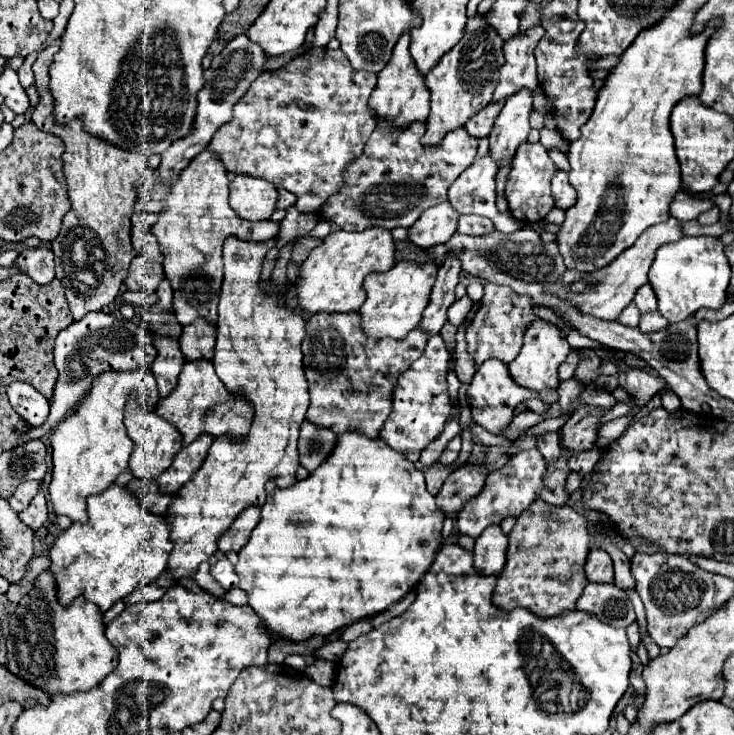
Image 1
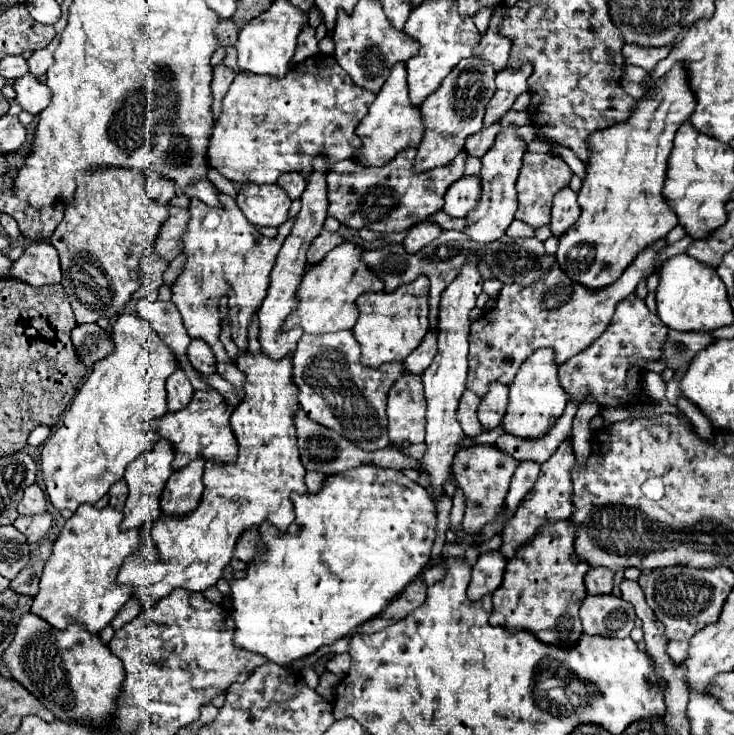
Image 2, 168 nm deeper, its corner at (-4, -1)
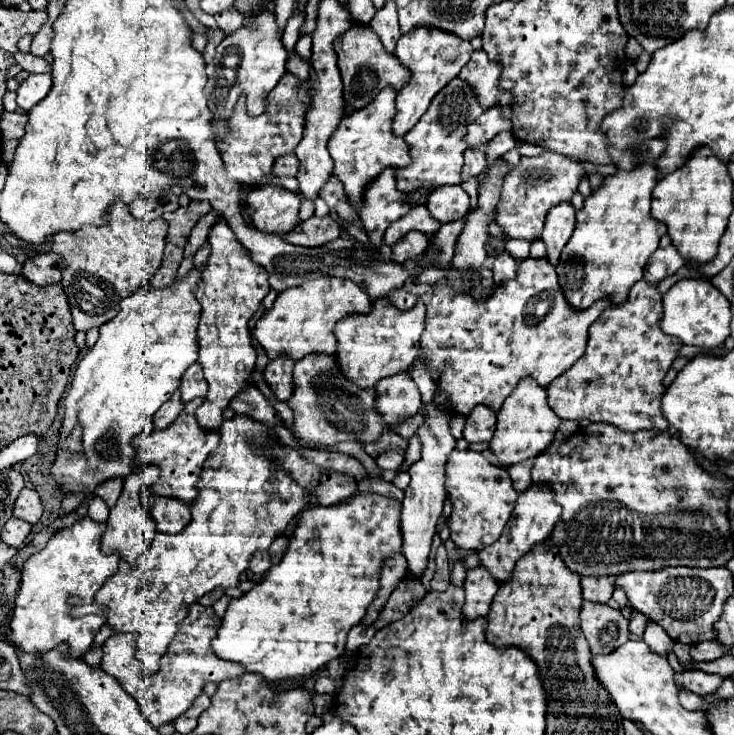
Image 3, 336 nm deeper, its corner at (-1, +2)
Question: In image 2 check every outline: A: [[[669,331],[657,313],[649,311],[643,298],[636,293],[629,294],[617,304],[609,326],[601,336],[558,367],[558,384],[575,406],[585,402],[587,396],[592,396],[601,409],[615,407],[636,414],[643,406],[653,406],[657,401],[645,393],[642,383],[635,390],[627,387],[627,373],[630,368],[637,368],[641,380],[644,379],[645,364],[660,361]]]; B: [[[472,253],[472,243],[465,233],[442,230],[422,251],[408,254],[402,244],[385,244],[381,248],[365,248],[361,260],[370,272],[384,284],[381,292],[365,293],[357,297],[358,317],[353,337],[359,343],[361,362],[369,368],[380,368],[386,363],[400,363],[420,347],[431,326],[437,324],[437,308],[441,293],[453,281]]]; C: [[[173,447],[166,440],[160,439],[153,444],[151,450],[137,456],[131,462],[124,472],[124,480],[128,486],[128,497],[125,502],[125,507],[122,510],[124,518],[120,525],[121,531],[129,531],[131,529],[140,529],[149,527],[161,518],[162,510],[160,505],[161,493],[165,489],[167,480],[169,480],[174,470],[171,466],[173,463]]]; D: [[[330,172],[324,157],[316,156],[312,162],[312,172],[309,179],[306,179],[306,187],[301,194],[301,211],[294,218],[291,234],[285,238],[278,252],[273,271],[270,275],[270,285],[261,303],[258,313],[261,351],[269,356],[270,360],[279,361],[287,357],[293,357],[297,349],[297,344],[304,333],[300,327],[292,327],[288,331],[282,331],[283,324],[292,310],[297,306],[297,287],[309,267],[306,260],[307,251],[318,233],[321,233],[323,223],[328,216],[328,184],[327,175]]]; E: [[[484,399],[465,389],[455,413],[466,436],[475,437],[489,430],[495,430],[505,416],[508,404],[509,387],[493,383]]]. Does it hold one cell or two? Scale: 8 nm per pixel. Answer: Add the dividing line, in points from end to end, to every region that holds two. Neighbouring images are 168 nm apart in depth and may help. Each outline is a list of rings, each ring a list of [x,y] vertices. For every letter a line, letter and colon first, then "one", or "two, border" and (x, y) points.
A: one
B: two, border (382, 291), (395, 290), (423, 275), (428, 280), (429, 319)
C: one
D: one
E: two, border (481, 399), (476, 413), (483, 432)

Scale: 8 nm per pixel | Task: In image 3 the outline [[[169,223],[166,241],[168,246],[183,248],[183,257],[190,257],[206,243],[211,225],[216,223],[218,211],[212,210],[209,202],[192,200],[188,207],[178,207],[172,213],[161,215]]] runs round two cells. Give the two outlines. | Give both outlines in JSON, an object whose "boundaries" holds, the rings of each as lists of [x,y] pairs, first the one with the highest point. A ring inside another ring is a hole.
{"boundaries":[[[[192,200],[188,207],[178,207],[172,213],[161,215],[169,223],[166,241],[168,246],[186,246],[192,228],[206,213],[212,210],[209,202]]],[[[211,210],[198,220],[198,223],[192,228],[186,246],[183,247],[183,257],[195,255],[198,249],[206,243],[208,232],[210,231],[211,225],[216,223],[217,216],[219,216],[218,211]]]]}

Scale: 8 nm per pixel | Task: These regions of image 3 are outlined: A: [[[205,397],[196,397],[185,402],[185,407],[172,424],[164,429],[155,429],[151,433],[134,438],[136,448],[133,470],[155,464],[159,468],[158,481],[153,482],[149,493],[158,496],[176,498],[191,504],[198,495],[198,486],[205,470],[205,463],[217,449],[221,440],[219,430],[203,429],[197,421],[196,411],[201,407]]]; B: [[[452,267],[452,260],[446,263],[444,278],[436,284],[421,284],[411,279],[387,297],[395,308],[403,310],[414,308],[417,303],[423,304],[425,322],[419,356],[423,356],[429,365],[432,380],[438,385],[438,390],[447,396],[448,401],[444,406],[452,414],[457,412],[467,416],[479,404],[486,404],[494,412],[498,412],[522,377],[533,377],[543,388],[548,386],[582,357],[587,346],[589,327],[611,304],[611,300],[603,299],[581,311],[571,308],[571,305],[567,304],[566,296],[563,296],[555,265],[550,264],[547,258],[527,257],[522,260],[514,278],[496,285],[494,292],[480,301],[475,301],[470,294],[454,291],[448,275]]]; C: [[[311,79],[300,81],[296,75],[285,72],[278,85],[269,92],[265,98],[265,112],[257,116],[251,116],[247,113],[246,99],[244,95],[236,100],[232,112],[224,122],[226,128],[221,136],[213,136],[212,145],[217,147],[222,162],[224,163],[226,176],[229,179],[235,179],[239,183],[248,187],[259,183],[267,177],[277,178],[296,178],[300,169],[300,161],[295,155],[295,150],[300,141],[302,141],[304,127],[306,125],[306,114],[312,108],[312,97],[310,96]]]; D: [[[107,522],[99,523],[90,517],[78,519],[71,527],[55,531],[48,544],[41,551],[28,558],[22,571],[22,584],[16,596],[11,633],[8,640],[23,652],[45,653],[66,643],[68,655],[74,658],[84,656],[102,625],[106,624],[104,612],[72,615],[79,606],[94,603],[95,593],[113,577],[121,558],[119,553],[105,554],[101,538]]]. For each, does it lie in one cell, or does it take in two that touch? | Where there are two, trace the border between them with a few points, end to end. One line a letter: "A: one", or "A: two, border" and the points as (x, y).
A: one
B: one
C: two, border (294, 153), (283, 153), (273, 163), (271, 171), (273, 175)
D: one

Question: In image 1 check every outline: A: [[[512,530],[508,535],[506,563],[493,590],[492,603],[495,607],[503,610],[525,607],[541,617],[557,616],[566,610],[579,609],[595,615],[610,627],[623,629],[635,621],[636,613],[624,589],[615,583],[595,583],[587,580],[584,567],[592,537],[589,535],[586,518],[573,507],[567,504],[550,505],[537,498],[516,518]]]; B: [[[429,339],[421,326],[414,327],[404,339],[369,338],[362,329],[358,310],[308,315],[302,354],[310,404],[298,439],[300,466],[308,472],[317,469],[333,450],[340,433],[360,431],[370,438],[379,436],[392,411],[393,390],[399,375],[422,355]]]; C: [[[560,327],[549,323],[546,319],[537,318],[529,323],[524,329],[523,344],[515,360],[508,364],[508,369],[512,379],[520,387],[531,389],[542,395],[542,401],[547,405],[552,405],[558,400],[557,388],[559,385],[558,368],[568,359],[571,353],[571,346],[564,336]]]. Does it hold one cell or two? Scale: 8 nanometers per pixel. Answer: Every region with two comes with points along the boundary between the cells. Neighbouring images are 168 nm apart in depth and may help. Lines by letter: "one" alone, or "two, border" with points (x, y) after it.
A: two, border (589, 583), (582, 589), (576, 601), (576, 608)
B: two, border (306, 420), (325, 429), (330, 429), (336, 434)
C: one

